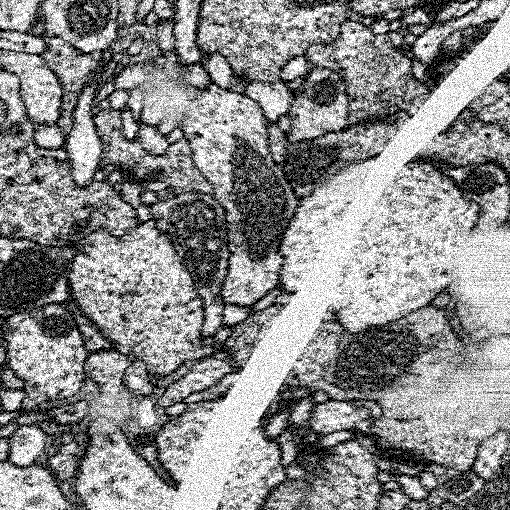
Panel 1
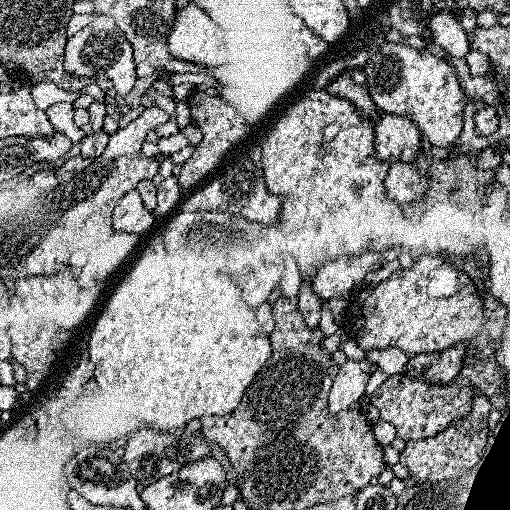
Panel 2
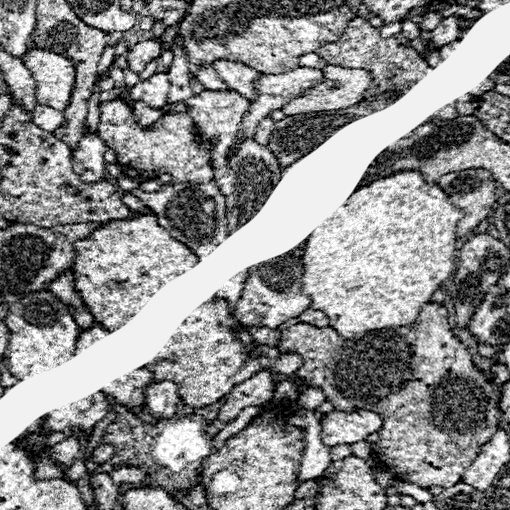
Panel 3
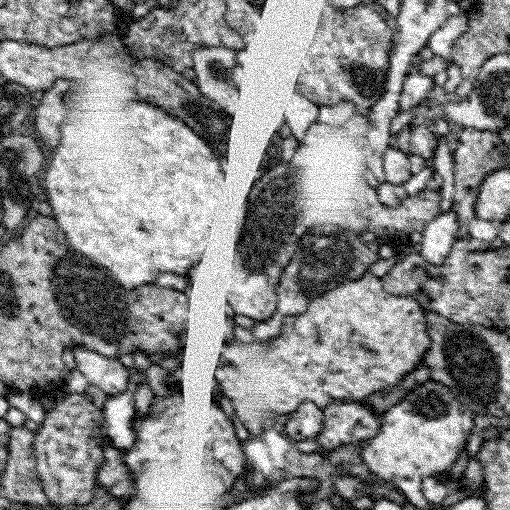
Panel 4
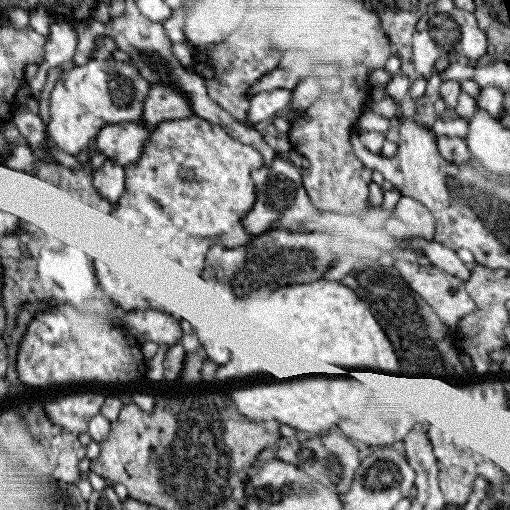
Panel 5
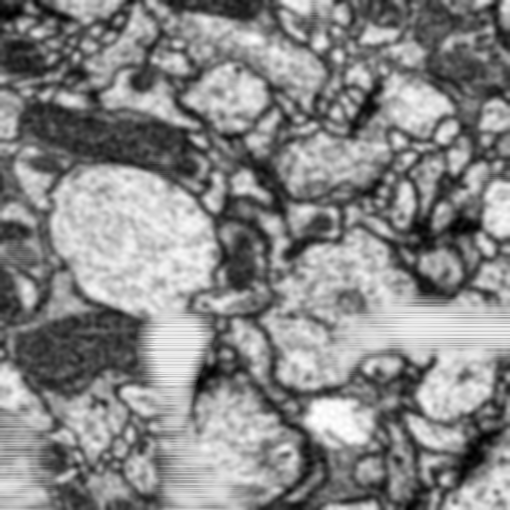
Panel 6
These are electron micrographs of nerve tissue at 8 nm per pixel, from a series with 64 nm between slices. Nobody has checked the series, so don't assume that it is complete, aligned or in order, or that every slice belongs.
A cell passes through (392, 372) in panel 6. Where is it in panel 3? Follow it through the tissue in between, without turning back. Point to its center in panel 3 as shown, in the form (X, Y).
(161, 399)

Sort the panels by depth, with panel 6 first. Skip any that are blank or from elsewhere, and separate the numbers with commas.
6, 5, 2, 3, 4, 1

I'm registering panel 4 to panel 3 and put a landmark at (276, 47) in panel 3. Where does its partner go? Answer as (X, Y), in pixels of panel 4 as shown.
(311, 71)

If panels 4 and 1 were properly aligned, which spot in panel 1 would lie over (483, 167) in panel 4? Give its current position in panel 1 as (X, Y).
(74, 77)

